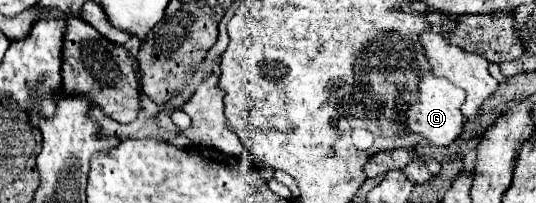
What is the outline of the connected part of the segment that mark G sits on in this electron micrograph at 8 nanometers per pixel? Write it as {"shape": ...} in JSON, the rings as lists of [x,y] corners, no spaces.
{"shape":[[[426,76],[418,84],[420,94],[414,106],[410,106],[406,114],[408,130],[424,136],[430,144],[452,144],[464,132],[464,116],[460,106],[464,102],[464,90],[448,84],[448,80],[440,80],[436,76]]]}

